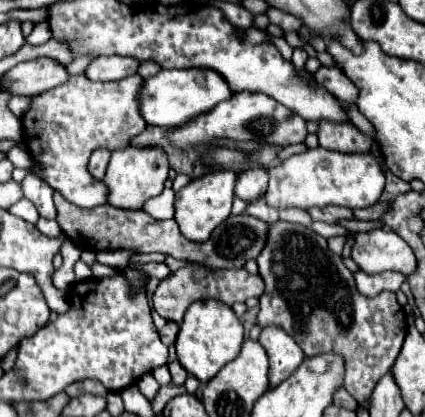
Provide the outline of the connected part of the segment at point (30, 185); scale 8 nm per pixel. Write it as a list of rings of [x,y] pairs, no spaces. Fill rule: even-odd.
[[[26,174],[26,178],[22,180],[22,190],[24,190],[24,198],[28,198],[36,206],[40,216],[56,218],[56,208],[52,202],[54,190],[50,184],[46,184],[36,174]]]

